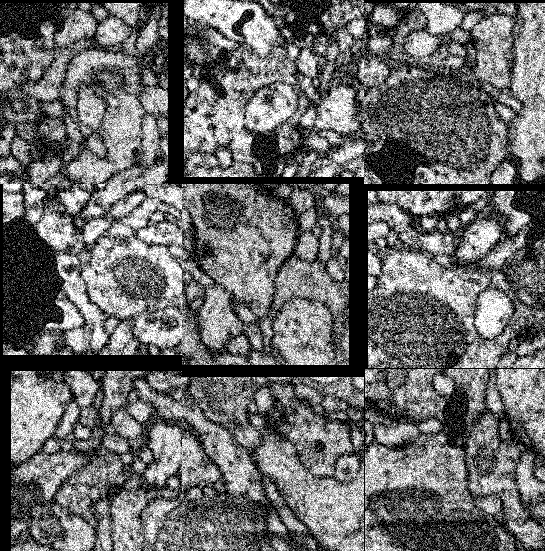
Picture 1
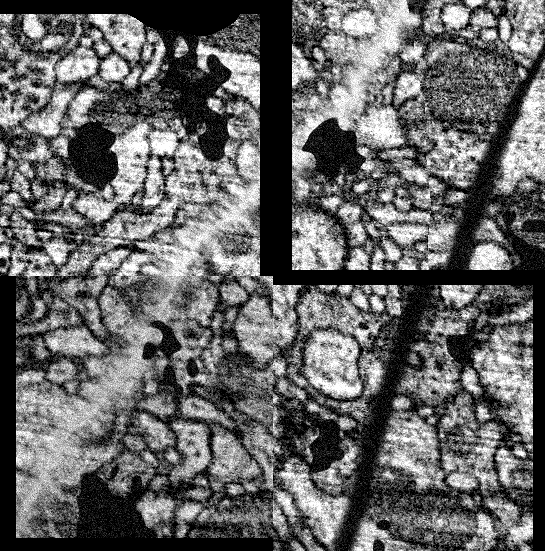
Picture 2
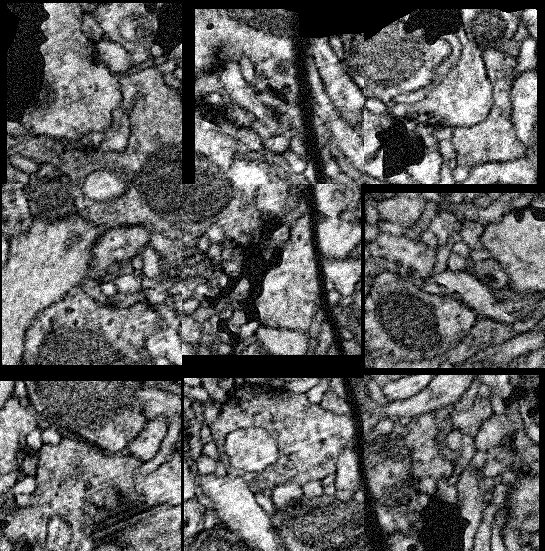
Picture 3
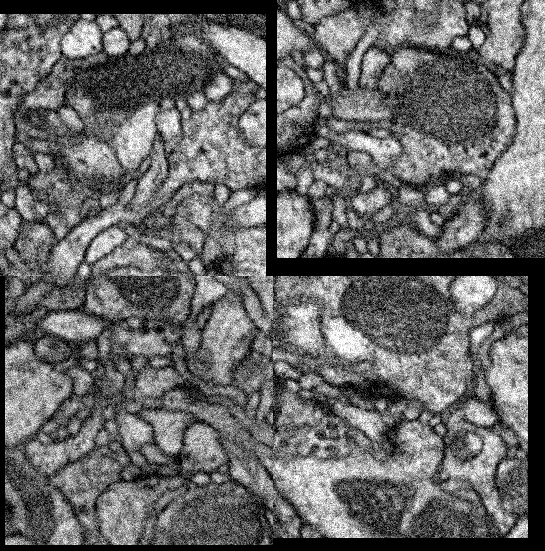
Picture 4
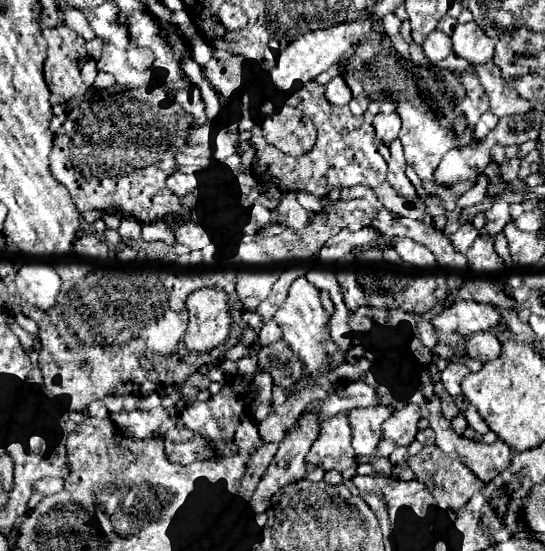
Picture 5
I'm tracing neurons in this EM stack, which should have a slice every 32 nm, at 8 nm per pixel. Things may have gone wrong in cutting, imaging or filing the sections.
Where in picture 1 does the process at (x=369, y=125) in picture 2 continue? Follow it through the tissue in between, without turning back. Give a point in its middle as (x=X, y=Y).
(x=340, y=110)

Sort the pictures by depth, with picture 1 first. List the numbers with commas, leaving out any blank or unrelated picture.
1, 2, 5, 4, 3

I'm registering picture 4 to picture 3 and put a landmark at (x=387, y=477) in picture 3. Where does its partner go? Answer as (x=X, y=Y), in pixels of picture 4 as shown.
(x=85, y=157)

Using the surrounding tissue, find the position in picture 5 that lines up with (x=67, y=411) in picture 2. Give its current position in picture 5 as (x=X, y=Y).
(x=484, y=388)

